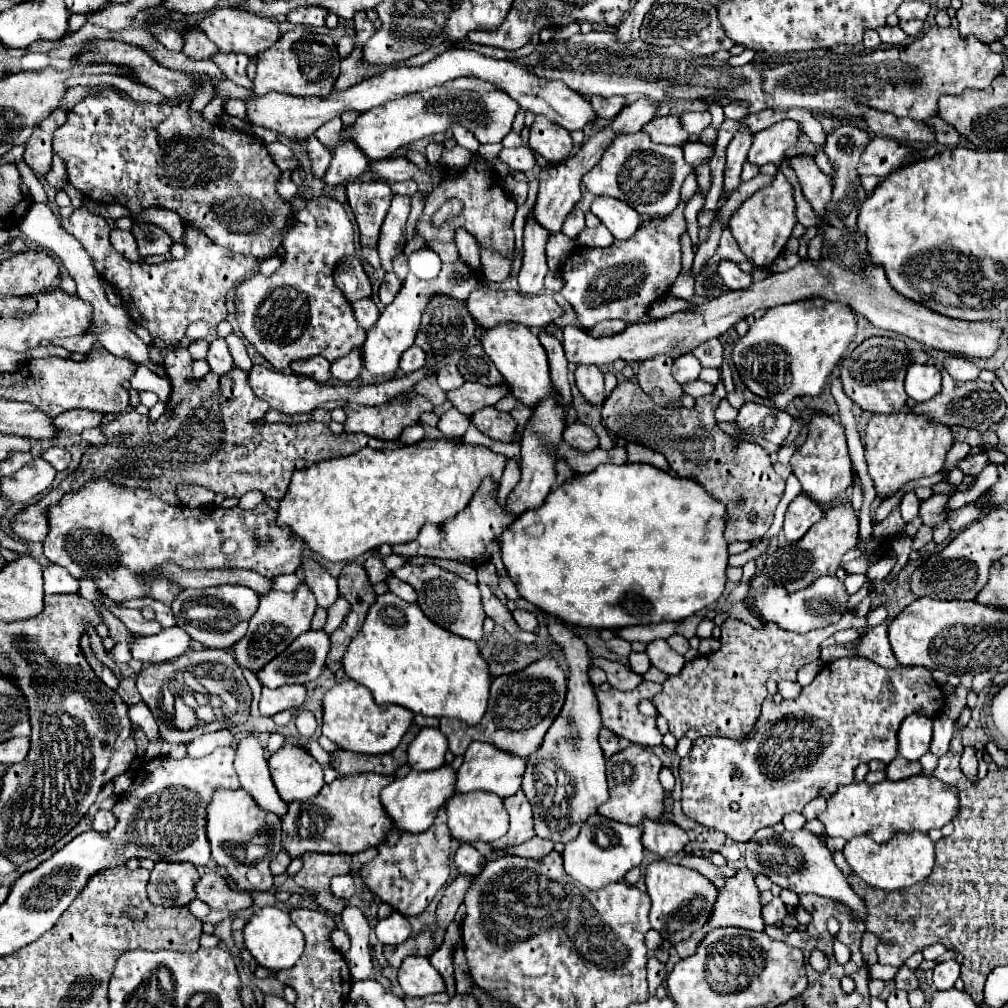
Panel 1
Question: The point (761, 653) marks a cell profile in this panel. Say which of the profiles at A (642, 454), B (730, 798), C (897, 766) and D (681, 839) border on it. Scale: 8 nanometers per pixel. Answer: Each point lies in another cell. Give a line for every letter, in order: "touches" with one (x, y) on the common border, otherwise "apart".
A: apart
B: touches (734, 739)
C: apart
D: apart

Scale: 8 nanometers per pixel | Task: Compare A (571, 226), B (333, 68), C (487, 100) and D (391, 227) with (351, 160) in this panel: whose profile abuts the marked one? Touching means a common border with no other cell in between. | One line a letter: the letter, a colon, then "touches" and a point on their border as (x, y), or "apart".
A: apart
B: apart
C: touches (357, 147)
D: apart

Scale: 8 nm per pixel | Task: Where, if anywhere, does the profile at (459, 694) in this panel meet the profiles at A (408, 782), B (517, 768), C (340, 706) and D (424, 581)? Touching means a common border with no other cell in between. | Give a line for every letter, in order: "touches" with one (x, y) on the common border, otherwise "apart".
A: apart
B: apart
C: touches (375, 700)
D: touches (443, 627)

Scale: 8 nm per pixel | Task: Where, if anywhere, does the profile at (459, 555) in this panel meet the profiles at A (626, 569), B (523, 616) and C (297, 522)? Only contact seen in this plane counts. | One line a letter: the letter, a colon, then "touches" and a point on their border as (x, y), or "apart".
A: touches (507, 528)
B: apart
C: touches (444, 521)

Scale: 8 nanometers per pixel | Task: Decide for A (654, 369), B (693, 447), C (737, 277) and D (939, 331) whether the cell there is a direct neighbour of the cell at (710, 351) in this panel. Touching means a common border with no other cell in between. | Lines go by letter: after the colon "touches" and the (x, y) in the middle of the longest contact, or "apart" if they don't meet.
A: apart
B: apart
C: apart
D: touches (704, 341)

